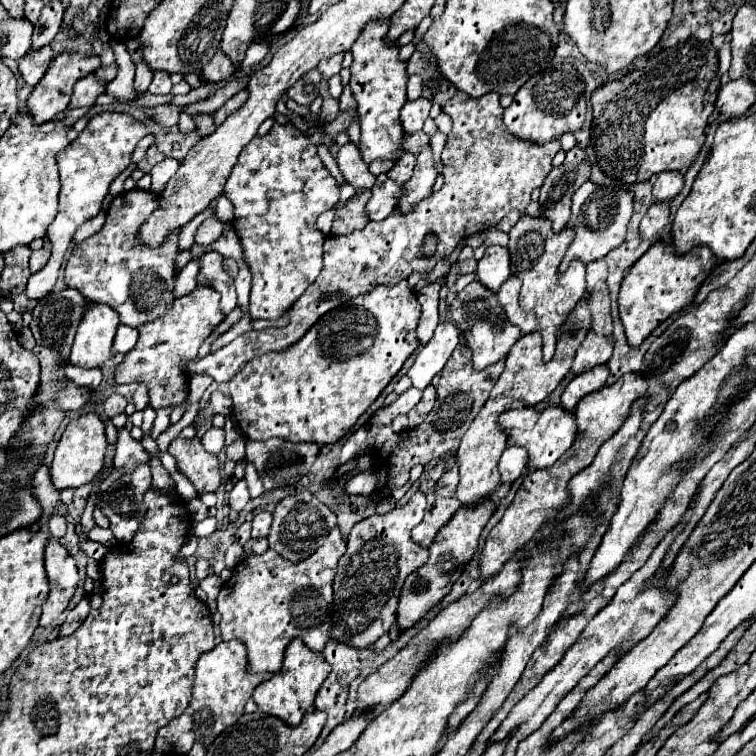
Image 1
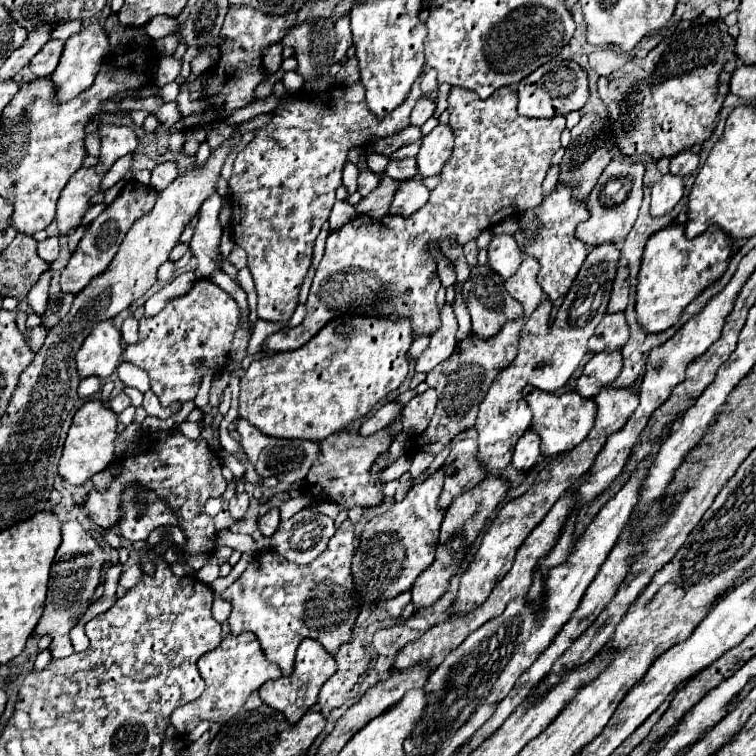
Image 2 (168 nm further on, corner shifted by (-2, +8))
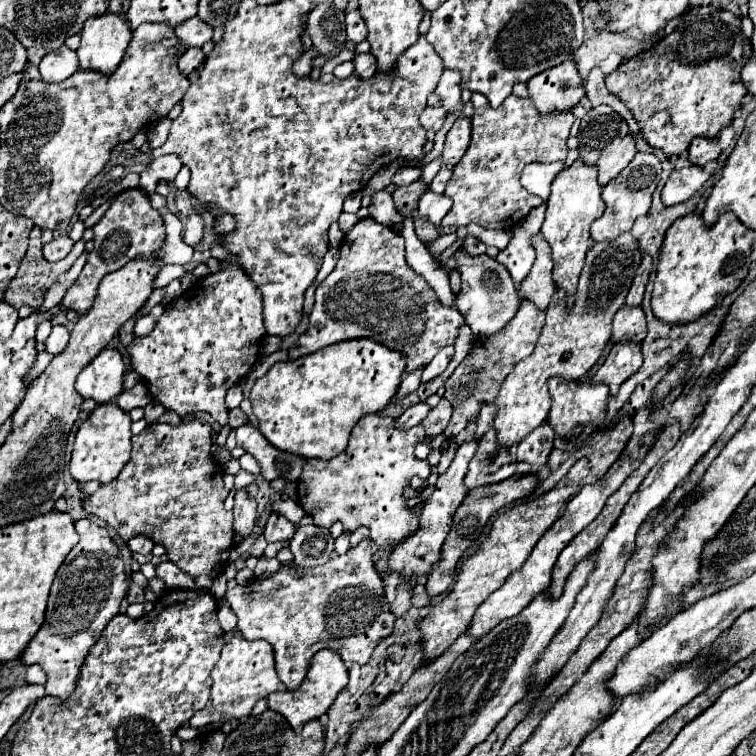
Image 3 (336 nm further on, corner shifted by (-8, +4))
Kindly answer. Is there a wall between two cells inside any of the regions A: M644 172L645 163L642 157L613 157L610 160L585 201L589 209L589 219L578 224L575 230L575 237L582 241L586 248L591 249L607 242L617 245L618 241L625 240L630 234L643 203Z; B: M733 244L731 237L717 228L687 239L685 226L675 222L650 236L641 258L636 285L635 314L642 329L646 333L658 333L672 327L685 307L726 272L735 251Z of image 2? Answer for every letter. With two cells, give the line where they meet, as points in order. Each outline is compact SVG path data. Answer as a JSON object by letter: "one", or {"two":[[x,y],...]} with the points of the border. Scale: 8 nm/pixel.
{"A":"one","B":"one"}

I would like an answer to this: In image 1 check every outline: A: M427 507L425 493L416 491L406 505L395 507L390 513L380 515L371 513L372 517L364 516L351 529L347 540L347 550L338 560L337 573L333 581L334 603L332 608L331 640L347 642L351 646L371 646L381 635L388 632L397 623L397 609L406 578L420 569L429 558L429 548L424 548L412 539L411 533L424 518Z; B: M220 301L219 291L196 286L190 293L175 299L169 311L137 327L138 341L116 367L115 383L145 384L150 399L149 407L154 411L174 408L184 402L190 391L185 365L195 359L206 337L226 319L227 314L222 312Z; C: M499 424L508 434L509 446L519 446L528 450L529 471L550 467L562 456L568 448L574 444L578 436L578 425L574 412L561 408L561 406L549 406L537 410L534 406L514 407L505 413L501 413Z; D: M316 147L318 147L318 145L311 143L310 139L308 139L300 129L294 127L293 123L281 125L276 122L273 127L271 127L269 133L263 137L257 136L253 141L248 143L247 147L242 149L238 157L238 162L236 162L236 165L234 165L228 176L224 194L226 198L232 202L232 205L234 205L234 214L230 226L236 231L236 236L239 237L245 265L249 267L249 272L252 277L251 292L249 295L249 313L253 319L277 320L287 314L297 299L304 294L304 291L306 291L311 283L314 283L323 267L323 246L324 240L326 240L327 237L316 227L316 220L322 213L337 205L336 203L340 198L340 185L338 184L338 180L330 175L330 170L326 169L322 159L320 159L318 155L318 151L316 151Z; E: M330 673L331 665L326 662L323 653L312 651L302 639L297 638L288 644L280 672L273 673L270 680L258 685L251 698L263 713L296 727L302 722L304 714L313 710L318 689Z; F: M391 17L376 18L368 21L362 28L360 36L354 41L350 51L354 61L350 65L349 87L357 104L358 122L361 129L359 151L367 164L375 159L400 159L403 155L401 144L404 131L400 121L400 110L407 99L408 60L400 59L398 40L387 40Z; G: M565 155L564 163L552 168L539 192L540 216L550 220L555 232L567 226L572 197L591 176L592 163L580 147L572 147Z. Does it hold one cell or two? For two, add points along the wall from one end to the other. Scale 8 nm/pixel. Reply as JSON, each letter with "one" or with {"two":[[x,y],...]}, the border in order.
{"A":"one","B":"one","C":"one","D":"one","E":"one","F":"one","G":"one"}

